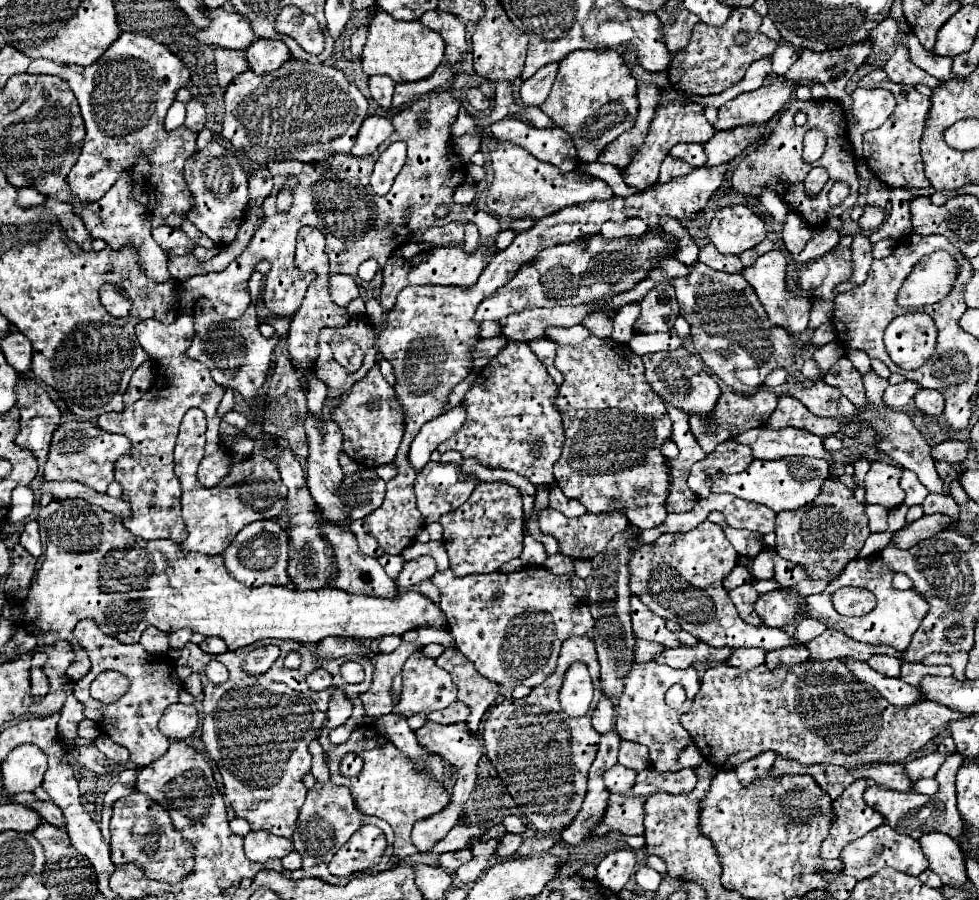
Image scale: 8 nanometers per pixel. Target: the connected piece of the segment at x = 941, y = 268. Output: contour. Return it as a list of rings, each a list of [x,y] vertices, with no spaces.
[[[935,252],[921,258],[899,288],[897,304],[918,308],[939,302],[951,290],[957,272],[959,264],[947,252]]]

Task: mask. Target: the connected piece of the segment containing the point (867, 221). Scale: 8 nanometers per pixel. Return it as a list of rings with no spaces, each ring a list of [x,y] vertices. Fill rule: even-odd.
[[[867,204],[863,216],[859,218],[859,226],[861,226],[863,232],[867,232],[867,230],[875,230],[875,228],[879,228],[883,220],[885,220],[885,212],[883,212],[883,208],[879,208],[879,206],[869,206],[869,204]]]

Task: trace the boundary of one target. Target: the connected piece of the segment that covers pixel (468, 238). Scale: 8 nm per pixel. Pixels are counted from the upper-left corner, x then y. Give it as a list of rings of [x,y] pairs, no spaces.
[[[467,222],[465,224],[465,248],[467,250],[471,250],[475,244],[479,244],[479,240],[481,240],[481,234],[477,232],[477,226],[473,224],[473,222]]]

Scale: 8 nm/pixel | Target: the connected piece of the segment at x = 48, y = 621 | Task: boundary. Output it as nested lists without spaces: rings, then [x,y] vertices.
[[[53,500],[49,502],[45,508],[39,510],[39,518],[37,518],[39,526],[41,526],[41,540],[43,540],[43,562],[41,568],[37,570],[37,576],[29,588],[27,600],[21,602],[21,626],[27,626],[29,632],[37,638],[39,644],[55,644],[57,640],[67,640],[67,634],[73,630],[75,622],[83,620],[83,618],[93,618],[95,622],[99,622],[99,626],[107,626],[107,632],[115,638],[119,638],[123,644],[137,644],[143,630],[147,626],[155,626],[167,634],[181,630],[181,628],[189,628],[193,632],[199,632],[203,636],[219,636],[227,642],[229,650],[237,650],[241,646],[253,644],[261,638],[279,638],[279,640],[297,640],[303,644],[315,644],[321,642],[327,636],[347,636],[347,638],[383,638],[387,634],[397,634],[403,636],[409,630],[417,630],[417,628],[425,628],[425,626],[433,626],[439,630],[447,630],[447,618],[443,614],[443,610],[439,610],[439,606],[435,602],[431,602],[429,598],[425,598],[419,592],[399,592],[395,594],[395,598],[375,598],[375,596],[359,596],[359,594],[347,594],[343,590],[335,590],[335,588],[321,588],[321,590],[297,590],[297,588],[289,588],[289,586],[257,586],[257,588],[247,588],[239,582],[235,582],[227,570],[223,570],[223,562],[219,556],[203,556],[203,554],[183,554],[179,550],[179,546],[171,540],[143,540],[143,538],[135,538],[131,532],[127,532],[127,528],[123,526],[123,522],[105,512],[101,506],[93,506],[85,500]]]

